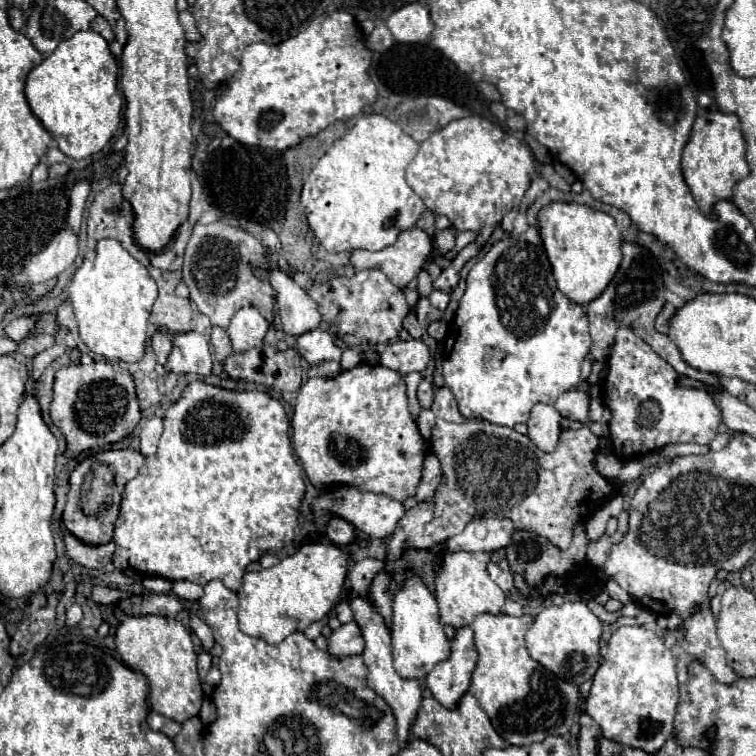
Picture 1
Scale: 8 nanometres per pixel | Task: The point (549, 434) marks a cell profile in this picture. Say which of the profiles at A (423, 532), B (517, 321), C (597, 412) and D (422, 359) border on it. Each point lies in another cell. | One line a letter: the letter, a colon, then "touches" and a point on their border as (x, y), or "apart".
A: touches (540, 448)
B: touches (536, 404)
C: apart
D: apart

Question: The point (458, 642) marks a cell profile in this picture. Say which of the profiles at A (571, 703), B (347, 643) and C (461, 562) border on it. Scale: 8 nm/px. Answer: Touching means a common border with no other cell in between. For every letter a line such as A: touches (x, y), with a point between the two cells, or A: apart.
A: touches (476, 659)
B: apart
C: touches (463, 626)

